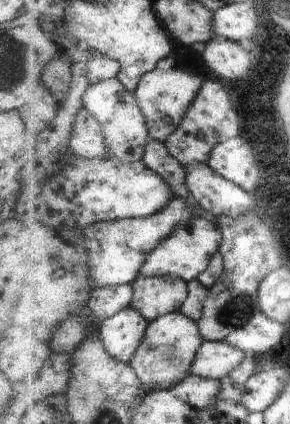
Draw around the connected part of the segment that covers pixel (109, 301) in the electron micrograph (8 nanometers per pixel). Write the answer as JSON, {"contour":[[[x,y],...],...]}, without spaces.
{"contour":[[[133,284],[98,287],[97,289],[91,289],[86,307],[100,316],[102,320],[105,320],[132,306],[134,301],[135,286]]]}

